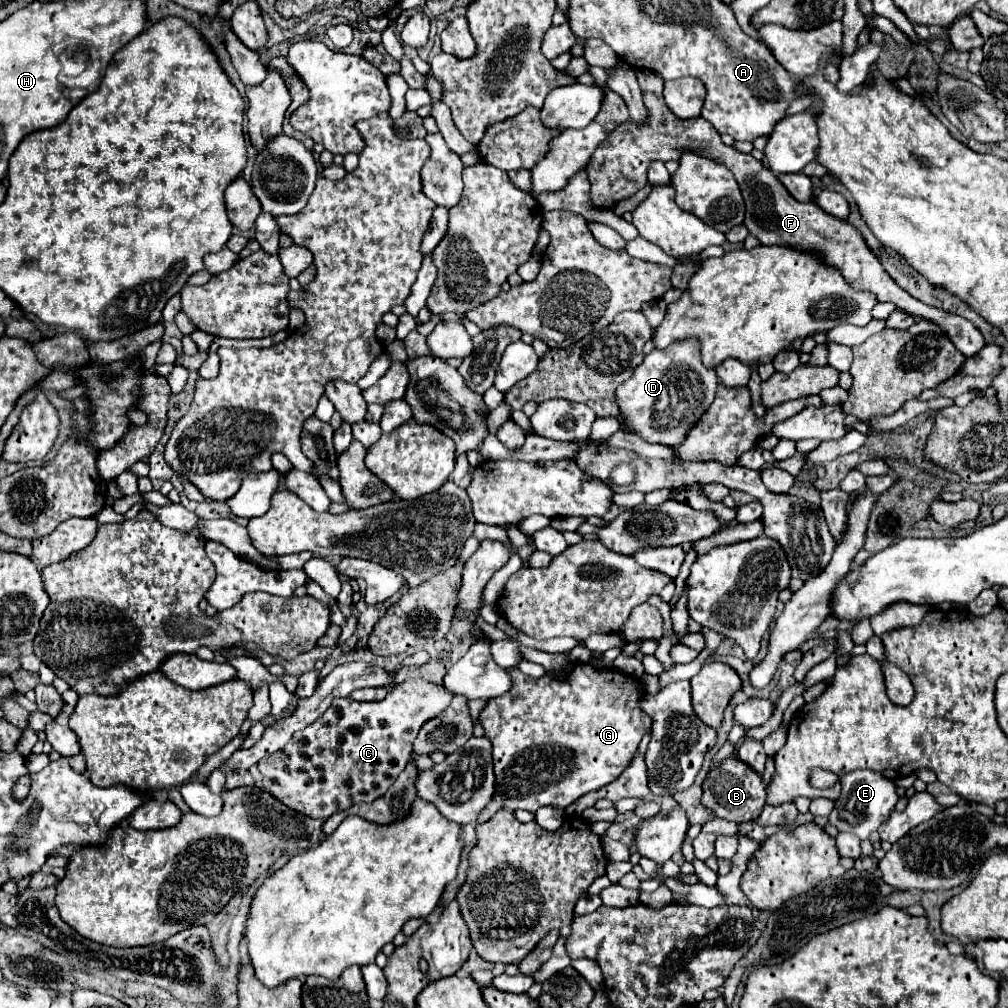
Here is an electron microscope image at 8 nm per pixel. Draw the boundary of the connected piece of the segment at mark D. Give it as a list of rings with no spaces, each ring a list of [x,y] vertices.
[[[674,341],[666,349],[654,349],[634,369],[634,375],[616,389],[622,427],[648,443],[678,445],[714,401],[716,387],[716,371],[702,365],[698,341]]]

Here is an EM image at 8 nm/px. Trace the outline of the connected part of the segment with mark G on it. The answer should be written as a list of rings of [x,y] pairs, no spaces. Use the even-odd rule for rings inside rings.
[[[578,663],[564,677],[544,673],[542,677],[534,679],[516,667],[508,669],[508,675],[512,679],[508,693],[490,699],[480,711],[484,737],[488,737],[494,747],[494,799],[502,799],[504,809],[508,811],[526,809],[534,813],[544,805],[566,809],[582,795],[598,791],[618,779],[636,755],[642,737],[650,733],[652,719],[640,707],[644,697],[642,683],[616,669],[598,669],[586,663]]]

